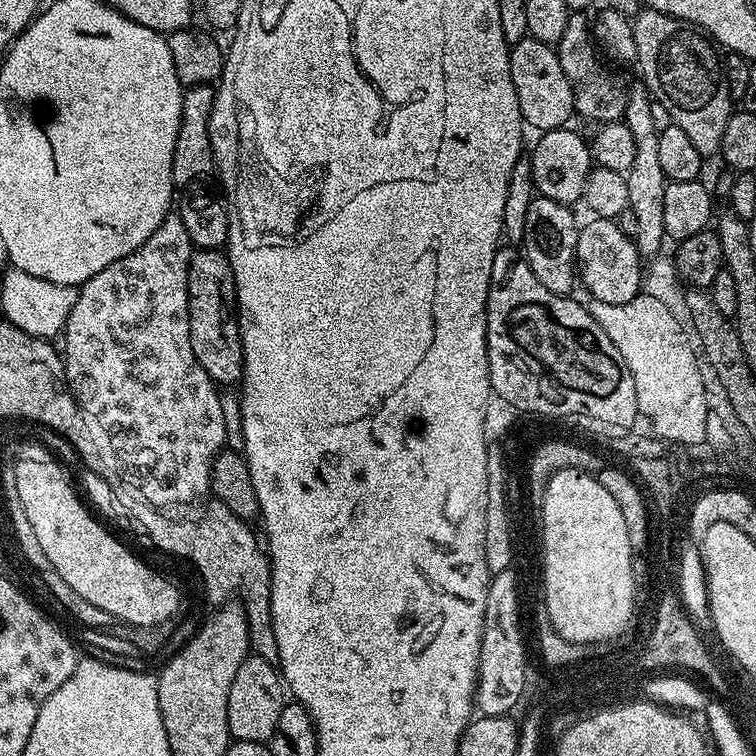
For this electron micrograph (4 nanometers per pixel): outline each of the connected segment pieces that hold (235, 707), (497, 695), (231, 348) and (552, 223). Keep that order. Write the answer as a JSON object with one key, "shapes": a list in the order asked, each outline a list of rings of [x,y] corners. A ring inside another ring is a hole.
{"shapes":[[[[249,654],[242,662],[242,666],[238,666],[234,682],[230,682],[230,698],[226,702],[229,737],[233,741],[245,740],[259,744],[271,740],[278,726],[278,714],[282,714],[285,703],[286,688],[277,665],[271,660]]],[[[515,571],[498,572],[491,577],[486,594],[486,614],[484,615],[484,629],[482,630],[482,642],[480,643],[480,661],[476,671],[476,699],[475,707],[485,716],[509,715],[519,700],[525,699],[523,682],[526,672],[530,667],[529,651],[524,648],[525,639],[519,635],[522,627],[520,620],[520,588],[516,585]]],[[[215,248],[193,251],[188,267],[188,313],[190,346],[198,366],[202,366],[202,370],[206,370],[206,374],[210,374],[218,386],[239,385],[244,375],[244,355],[236,307],[234,270],[223,251]]],[[[537,195],[535,199],[529,202],[528,209],[524,212],[524,248],[522,247],[522,255],[527,260],[530,270],[534,270],[538,282],[542,282],[542,286],[546,286],[546,290],[550,290],[559,296],[567,296],[573,291],[571,288],[577,287],[578,284],[578,272],[574,267],[576,262],[576,234],[578,231],[576,216],[572,213],[573,209],[567,204],[559,204],[542,195]]]]}

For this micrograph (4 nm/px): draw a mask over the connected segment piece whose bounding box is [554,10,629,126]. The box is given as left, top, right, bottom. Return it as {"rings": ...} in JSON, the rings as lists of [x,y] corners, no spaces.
{"rings":[[[583,11],[571,13],[566,22],[562,38],[554,45],[558,58],[562,62],[562,71],[572,87],[574,94],[574,112],[584,120],[593,120],[593,125],[610,124],[619,121],[626,110],[629,89],[611,72],[604,68],[602,61],[596,57],[597,45],[590,27],[590,20]]]}

